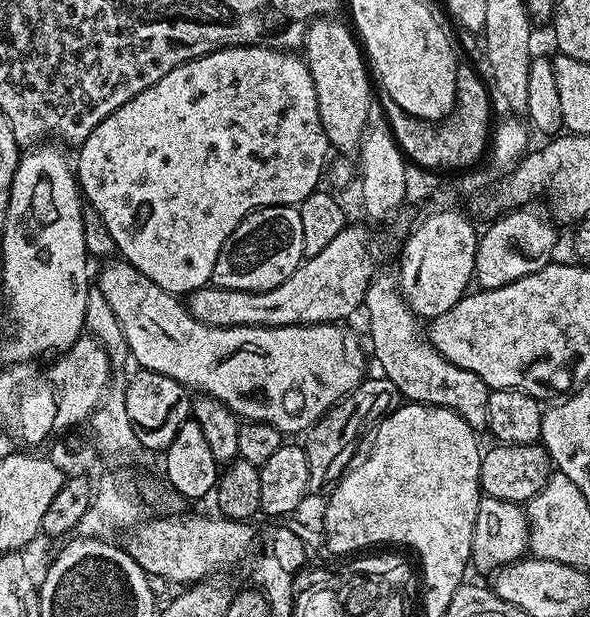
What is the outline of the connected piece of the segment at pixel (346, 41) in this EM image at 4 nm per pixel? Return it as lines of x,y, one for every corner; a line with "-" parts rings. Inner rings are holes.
323,16
321,18
315,18
313,22
310,23
310,27
306,29
306,41
304,43
304,53
305,61
308,63
310,68
310,75
312,76
312,84
316,84
316,100
318,101
318,107
320,108
320,124
324,128
326,133
326,138
329,140
331,147
339,155
350,156
357,151
360,140
362,139
362,131
366,128
367,124
371,121
370,118
370,82
372,86
372,78
368,73
368,62
364,57
364,51
360,45
359,39
356,37
355,31
351,29
349,25
346,26
342,22
333,22
335,19
330,16

